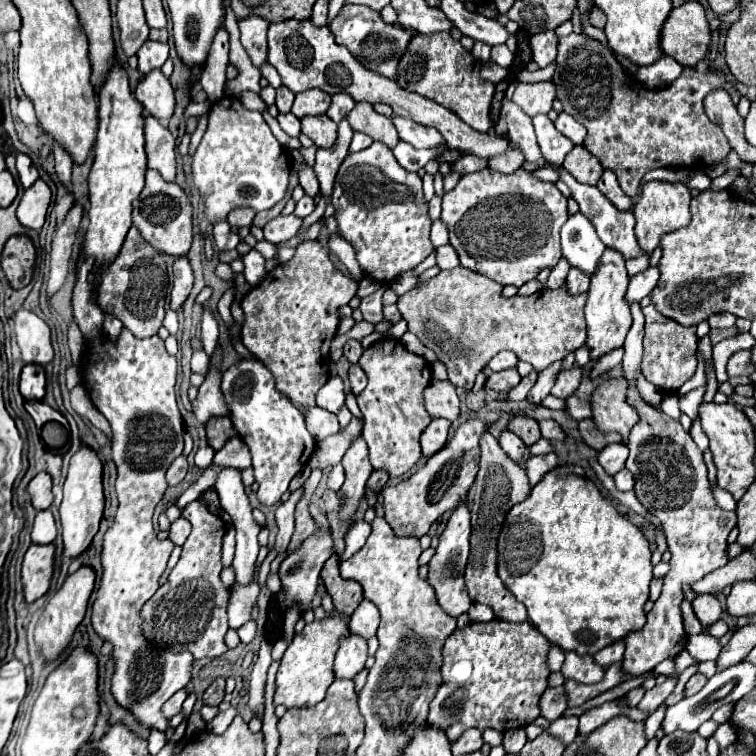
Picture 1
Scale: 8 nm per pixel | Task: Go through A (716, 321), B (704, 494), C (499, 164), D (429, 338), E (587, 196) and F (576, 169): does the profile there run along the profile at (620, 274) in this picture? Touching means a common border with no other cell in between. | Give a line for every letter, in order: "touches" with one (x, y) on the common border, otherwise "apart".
A: apart
B: touches (630, 325)
C: apart
D: touches (585, 319)
E: touches (617, 251)
F: apart

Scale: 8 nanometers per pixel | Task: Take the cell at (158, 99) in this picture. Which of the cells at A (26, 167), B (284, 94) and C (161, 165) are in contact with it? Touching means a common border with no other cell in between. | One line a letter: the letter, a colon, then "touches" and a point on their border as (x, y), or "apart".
A: apart
B: apart
C: touches (158, 120)

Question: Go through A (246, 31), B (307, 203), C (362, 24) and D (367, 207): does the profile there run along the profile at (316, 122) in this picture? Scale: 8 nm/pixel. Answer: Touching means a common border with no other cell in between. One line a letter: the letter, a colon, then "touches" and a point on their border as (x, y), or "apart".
A: apart
B: apart
C: apart
D: apart

